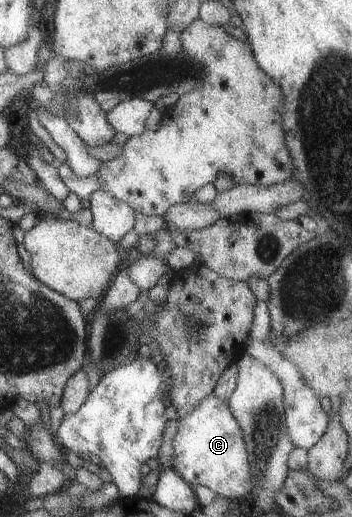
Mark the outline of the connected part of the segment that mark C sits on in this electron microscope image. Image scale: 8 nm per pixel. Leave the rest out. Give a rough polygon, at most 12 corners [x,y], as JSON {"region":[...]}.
{"region":[[226,401],[179,417],[172,466],[190,487],[236,500],[251,466]]}

